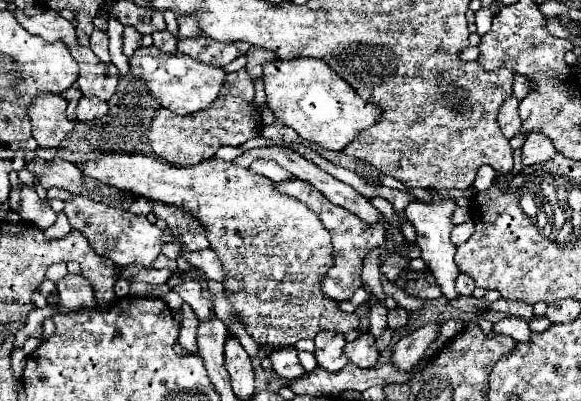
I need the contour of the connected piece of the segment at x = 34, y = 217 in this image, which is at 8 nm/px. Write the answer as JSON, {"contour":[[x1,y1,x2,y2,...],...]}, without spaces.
{"contour":[[22,186,22,206,20,206,18,214,24,222,30,222,30,224,34,224,42,230,50,228,56,222,56,216,58,216,50,206,44,206,40,202,38,194,28,186]]}

